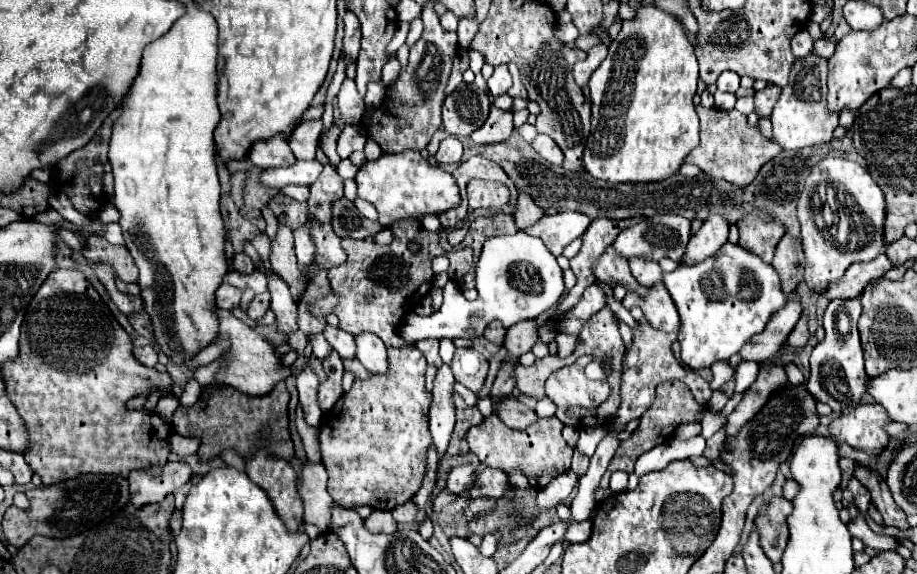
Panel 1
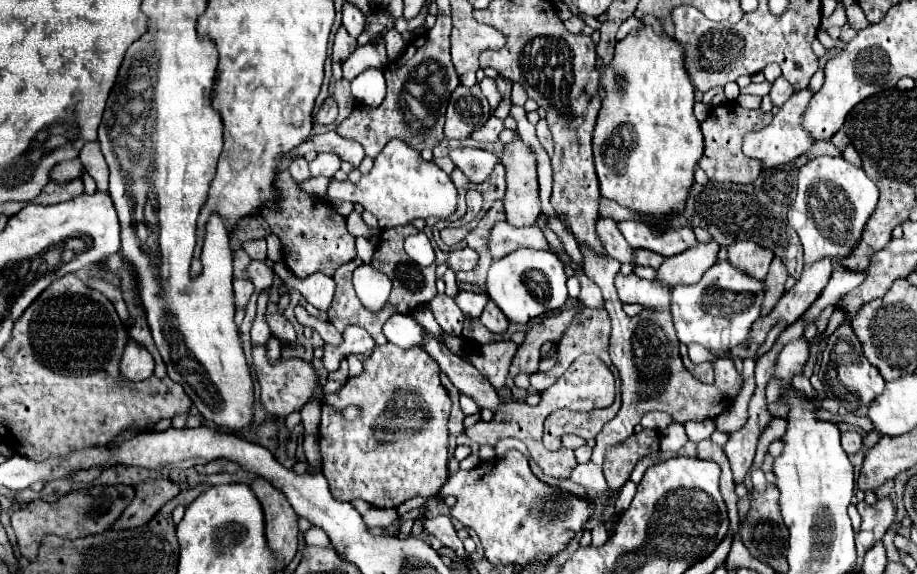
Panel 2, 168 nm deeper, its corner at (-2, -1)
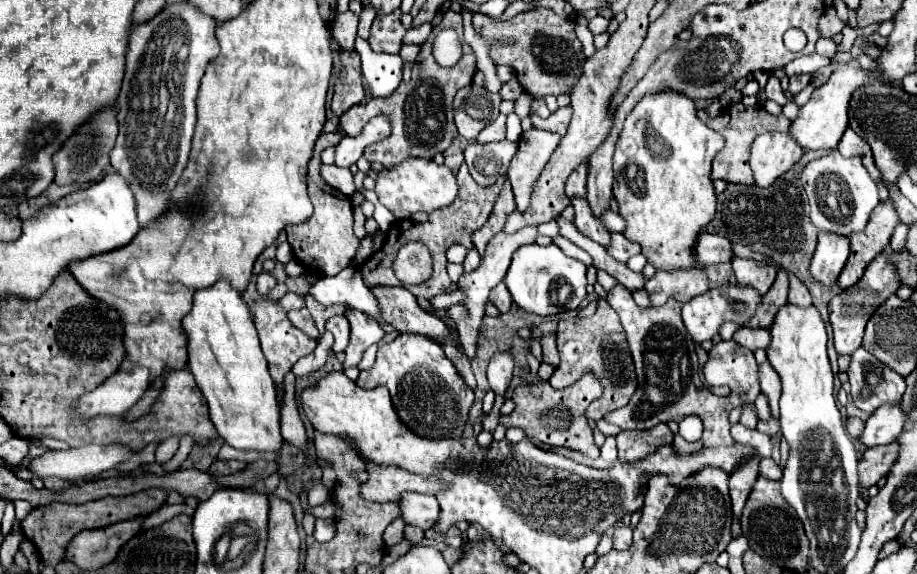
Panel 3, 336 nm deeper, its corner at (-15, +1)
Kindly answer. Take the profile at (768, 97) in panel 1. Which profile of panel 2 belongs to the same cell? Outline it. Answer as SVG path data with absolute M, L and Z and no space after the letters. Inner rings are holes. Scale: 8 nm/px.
M779 76L775 82L773 82L773 88L771 88L771 100L773 100L773 104L775 106L783 106L789 98L791 98L791 94L793 94L795 90L793 90L793 86L783 78L783 76Z

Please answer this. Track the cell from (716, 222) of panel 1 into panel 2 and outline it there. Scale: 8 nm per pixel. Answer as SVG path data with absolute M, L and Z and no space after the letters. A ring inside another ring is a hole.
M711 240L709 244L697 244L695 248L689 248L679 256L665 258L663 264L657 268L655 280L667 288L679 284L695 284L717 262L717 252L719 244Z

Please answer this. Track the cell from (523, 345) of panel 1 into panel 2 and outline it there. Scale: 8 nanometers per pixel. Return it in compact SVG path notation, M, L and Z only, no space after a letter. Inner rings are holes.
M511 340L503 342L491 342L485 346L479 346L471 356L469 362L479 368L479 372L491 382L493 388L503 388L507 374L509 374L509 364L517 352L517 346Z

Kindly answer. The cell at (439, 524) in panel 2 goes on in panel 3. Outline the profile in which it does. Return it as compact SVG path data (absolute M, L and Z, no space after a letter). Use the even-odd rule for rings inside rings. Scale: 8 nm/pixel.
M404 494L398 504L402 508L402 518L406 520L406 524L414 524L422 530L432 528L440 514L438 500L432 494Z

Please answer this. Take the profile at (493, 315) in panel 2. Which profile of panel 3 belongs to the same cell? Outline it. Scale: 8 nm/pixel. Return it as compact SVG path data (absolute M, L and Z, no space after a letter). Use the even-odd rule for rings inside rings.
M500 282L500 284L490 292L490 300L492 300L494 306L500 310L500 314L510 312L510 308L512 308L512 296L510 296L510 292L508 292L508 288L506 288L504 282Z

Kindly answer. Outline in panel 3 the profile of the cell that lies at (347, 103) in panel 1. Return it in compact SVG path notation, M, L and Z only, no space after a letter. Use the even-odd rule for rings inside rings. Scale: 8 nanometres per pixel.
M362 10L360 24L358 24L358 36L362 36L364 40L368 40L368 34L370 34L372 20L374 20L374 10Z

